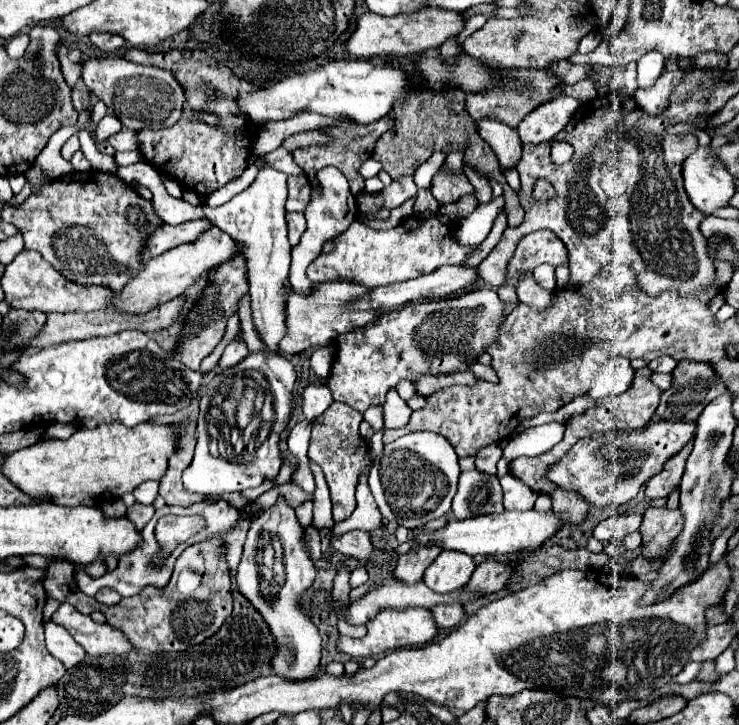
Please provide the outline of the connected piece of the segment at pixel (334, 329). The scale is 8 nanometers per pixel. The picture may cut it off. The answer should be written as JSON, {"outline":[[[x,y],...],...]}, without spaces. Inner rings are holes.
{"outline":[[[328,280],[324,284],[314,284],[308,294],[290,292],[288,308],[286,308],[286,324],[288,332],[280,342],[282,354],[298,354],[308,348],[318,348],[330,344],[342,332],[350,332],[358,326],[366,326],[372,320],[380,318],[380,312],[356,312],[348,310],[356,296],[364,296],[364,292],[372,292],[372,288],[364,288],[364,284],[356,284],[354,280]]]}

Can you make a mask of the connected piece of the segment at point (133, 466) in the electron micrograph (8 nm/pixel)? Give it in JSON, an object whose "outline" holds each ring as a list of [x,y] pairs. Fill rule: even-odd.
{"outline":[[[144,422],[136,428],[124,428],[124,424],[98,424],[94,430],[78,430],[66,440],[40,440],[34,446],[22,448],[10,456],[2,466],[2,472],[28,496],[40,498],[50,496],[62,506],[100,506],[106,500],[120,498],[132,492],[146,480],[160,480],[168,470],[168,460],[178,448],[178,428],[174,424],[154,424]]]}

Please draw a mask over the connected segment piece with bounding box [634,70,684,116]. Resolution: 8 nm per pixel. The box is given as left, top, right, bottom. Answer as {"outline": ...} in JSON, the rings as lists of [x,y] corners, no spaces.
{"outline":[[[672,70],[672,72],[662,72],[662,76],[656,80],[656,84],[652,86],[652,90],[644,92],[644,90],[636,90],[634,98],[640,104],[640,108],[644,108],[644,112],[648,112],[648,116],[658,116],[666,112],[670,94],[674,92],[674,88],[684,80],[684,72],[682,70]]]}

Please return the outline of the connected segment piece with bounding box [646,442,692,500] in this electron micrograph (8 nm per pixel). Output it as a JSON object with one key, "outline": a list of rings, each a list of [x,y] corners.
{"outline":[[[688,442],[676,456],[672,456],[666,464],[664,470],[656,476],[652,476],[646,484],[646,496],[650,500],[654,498],[666,498],[672,490],[678,488],[680,484],[680,476],[684,474],[684,466],[686,466],[686,458],[692,452],[692,442]]]}

